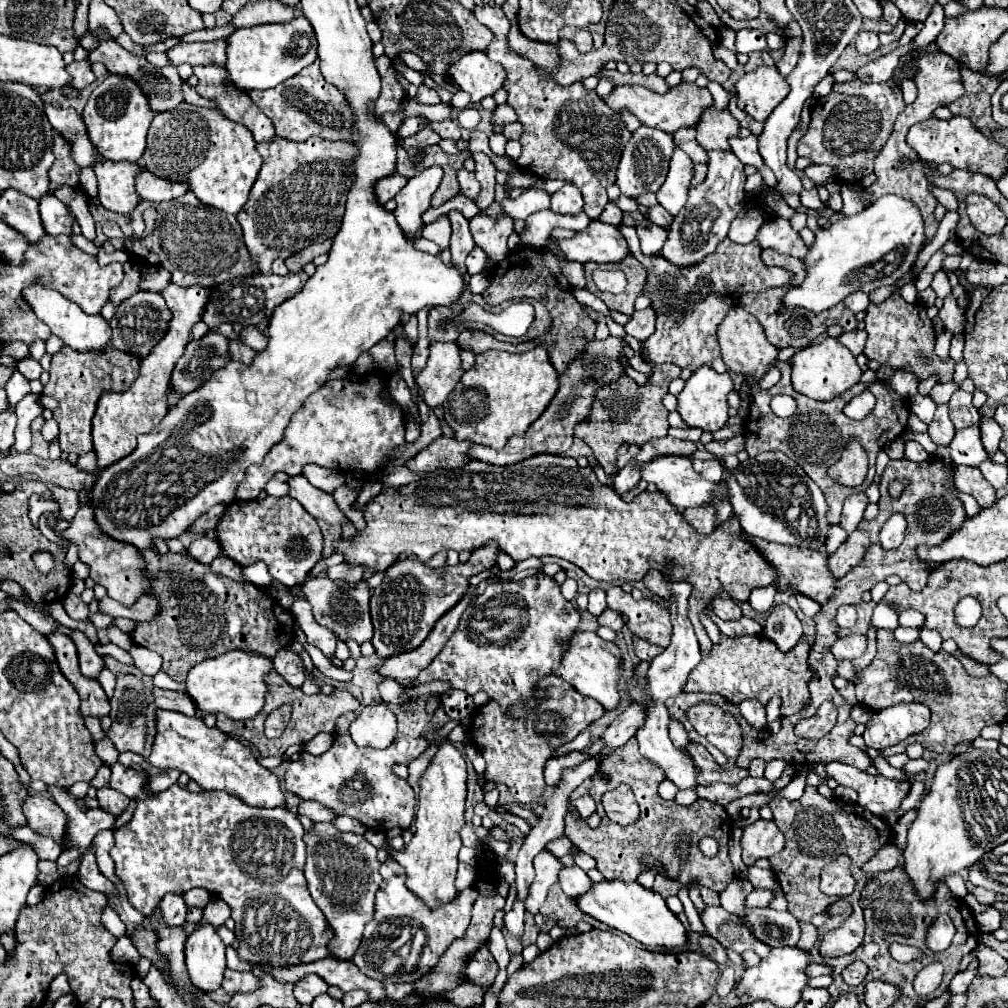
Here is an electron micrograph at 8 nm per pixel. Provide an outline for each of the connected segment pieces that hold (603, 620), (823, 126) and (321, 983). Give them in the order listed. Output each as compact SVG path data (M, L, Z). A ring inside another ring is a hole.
M605 610L605 612L597 618L597 622L599 622L599 626L613 628L615 632L619 632L619 630L625 626L625 622L623 622L621 614L617 614L617 612L613 612L613 610Z
M861 80L833 84L831 92L813 104L809 130L799 140L797 152L815 164L831 166L837 182L861 182L861 178L873 174L873 160L889 140L893 122L905 106L903 92L895 88L895 80L887 84L861 84Z
M305 976L303 980L295 982L295 998L299 1004L311 1004L315 996L327 992L329 984L321 976Z

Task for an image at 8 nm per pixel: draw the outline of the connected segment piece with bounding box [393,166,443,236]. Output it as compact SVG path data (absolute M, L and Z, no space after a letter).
M431 166L421 174L409 178L409 182L395 196L397 208L393 210L393 216L403 234L413 236L421 232L421 228L425 226L423 214L431 206L431 196L437 190L441 178L443 170L439 166Z

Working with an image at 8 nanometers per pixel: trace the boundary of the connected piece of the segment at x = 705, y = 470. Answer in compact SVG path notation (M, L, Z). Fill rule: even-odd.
M693 460L693 468L705 480L711 480L711 482L719 482L723 476L723 466L715 460Z

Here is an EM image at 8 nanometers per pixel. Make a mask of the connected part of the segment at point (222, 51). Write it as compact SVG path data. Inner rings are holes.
M213 40L213 42L193 42L193 44L177 44L167 50L167 56L173 66L191 64L191 66L207 66L219 64L225 68L227 60L227 40Z

